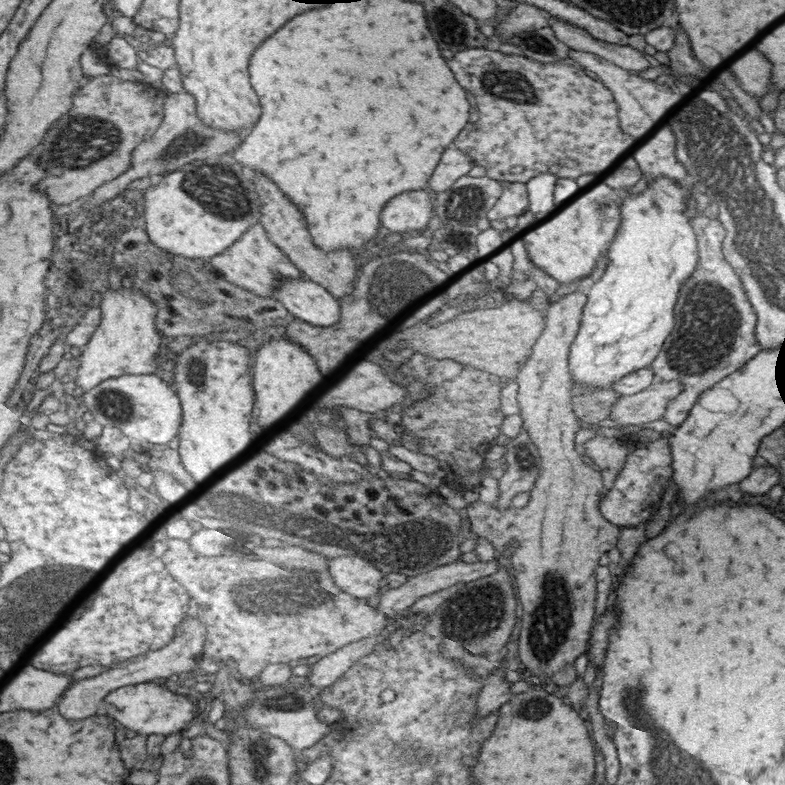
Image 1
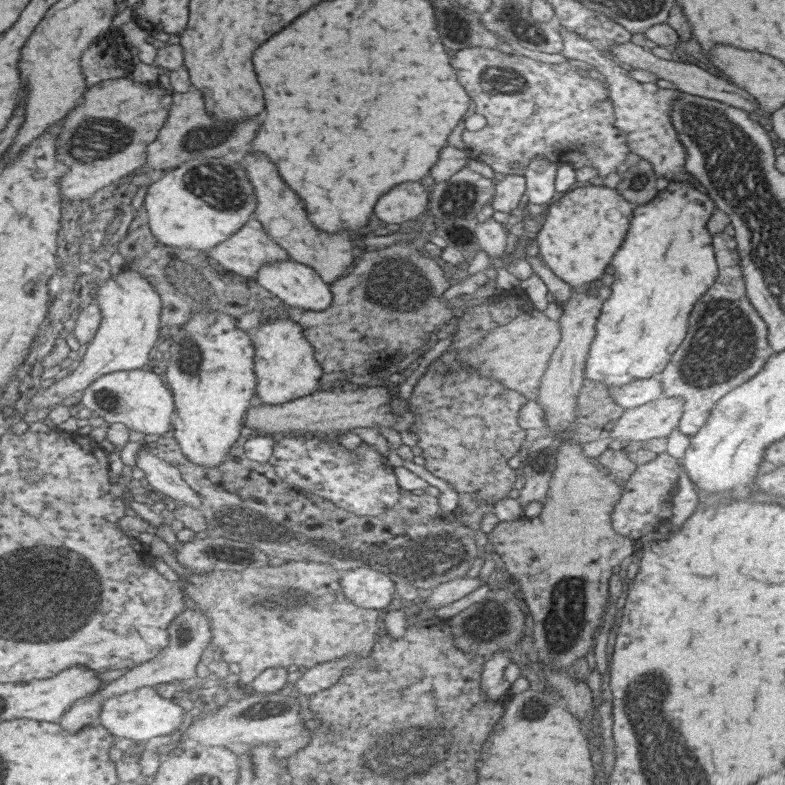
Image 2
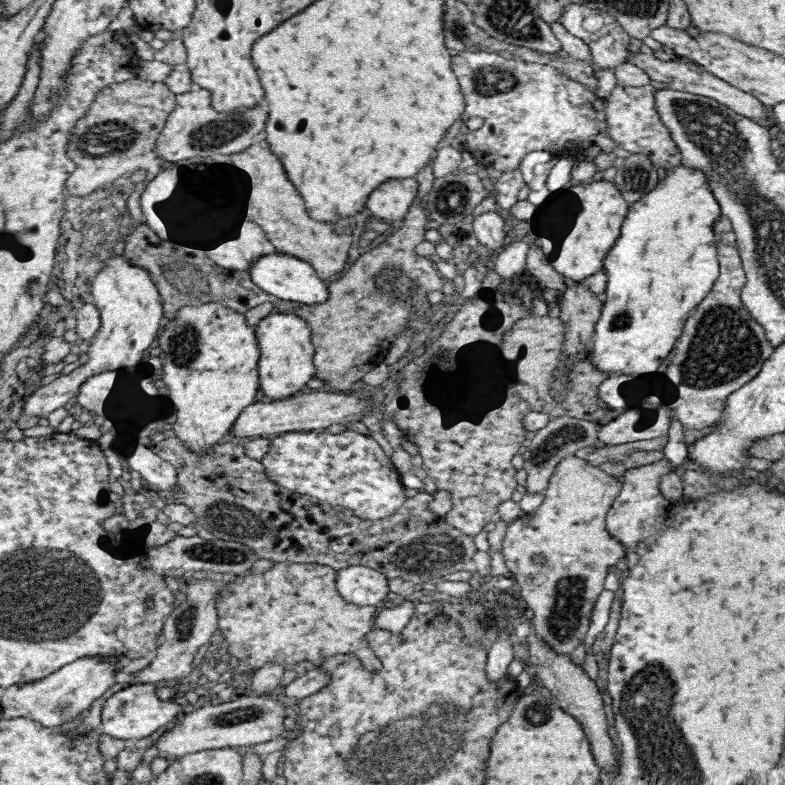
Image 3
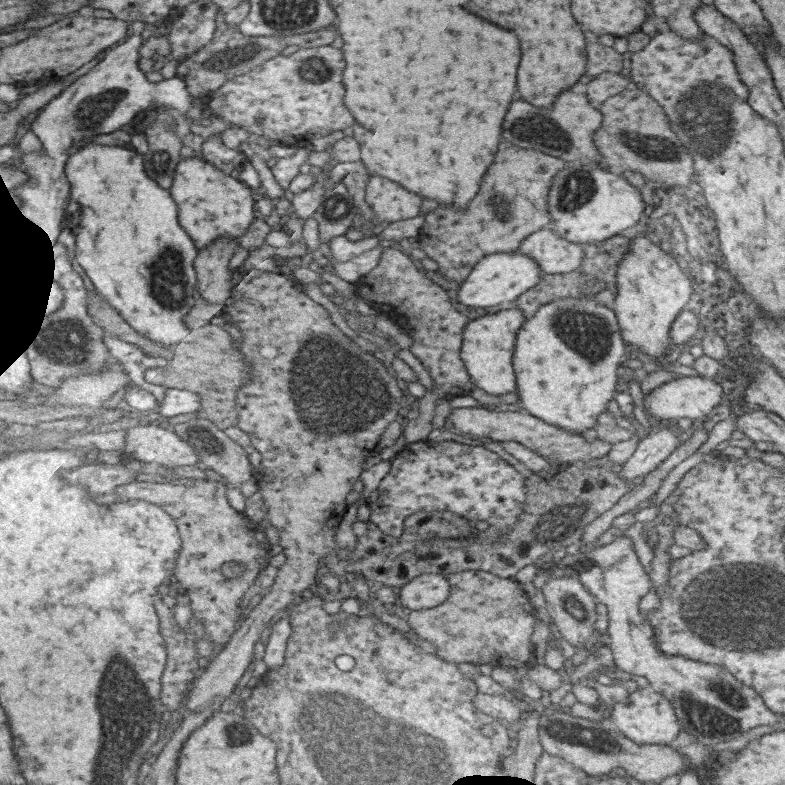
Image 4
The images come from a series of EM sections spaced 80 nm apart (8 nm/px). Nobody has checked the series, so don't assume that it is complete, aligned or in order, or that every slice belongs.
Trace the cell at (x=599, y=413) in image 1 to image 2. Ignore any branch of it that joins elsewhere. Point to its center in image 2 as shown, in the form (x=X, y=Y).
(x=594, y=408)

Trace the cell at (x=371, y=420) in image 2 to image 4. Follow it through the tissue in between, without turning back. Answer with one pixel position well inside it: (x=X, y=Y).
(x=554, y=444)

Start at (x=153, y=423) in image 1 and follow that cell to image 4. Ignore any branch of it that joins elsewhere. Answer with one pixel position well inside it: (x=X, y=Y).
(x=695, y=397)

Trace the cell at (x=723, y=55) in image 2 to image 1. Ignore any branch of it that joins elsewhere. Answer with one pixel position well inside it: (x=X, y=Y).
(x=752, y=72)

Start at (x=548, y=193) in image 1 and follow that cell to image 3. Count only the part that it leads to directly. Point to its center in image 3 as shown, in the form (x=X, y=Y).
(x=534, y=167)

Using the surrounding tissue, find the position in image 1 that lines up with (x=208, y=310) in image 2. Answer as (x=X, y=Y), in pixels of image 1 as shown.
(x=209, y=317)

